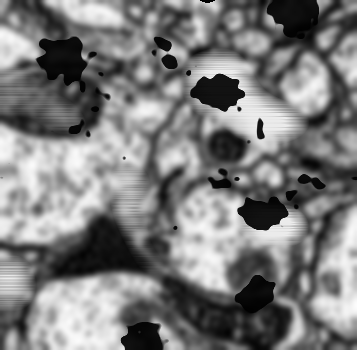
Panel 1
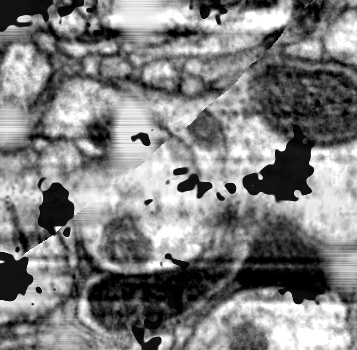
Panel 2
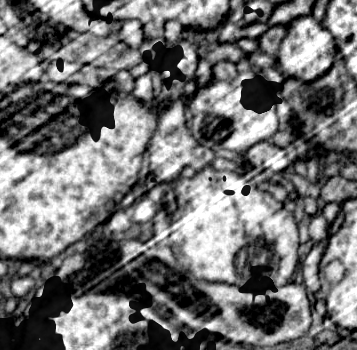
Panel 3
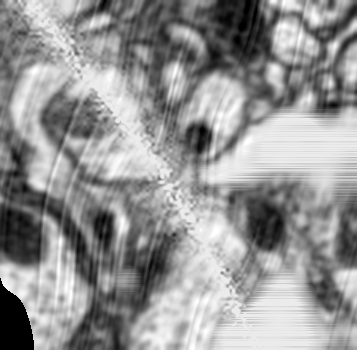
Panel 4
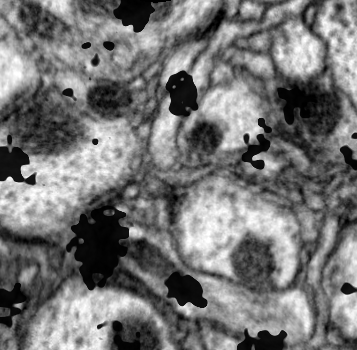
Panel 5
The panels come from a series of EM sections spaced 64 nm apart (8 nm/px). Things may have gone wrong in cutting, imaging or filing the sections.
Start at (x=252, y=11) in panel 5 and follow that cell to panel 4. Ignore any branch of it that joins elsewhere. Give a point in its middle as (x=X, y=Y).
(x=324, y=82)

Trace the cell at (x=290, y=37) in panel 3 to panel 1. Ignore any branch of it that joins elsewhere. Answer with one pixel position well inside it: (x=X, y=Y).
(x=306, y=89)

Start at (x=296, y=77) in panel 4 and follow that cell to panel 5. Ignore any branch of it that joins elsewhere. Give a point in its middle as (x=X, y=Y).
(x=261, y=43)

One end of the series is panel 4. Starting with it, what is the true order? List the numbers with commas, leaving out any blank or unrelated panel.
4, 5, 3, 1, 2

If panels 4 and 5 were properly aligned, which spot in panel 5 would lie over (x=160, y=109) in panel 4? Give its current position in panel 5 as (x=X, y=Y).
(x=237, y=182)

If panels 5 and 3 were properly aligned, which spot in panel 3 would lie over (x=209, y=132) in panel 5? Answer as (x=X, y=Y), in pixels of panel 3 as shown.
(x=215, y=130)

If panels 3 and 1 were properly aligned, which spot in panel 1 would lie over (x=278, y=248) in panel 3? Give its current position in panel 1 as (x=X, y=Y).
(x=273, y=263)

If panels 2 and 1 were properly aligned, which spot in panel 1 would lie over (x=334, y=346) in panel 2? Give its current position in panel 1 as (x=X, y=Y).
(x=47, y=328)

